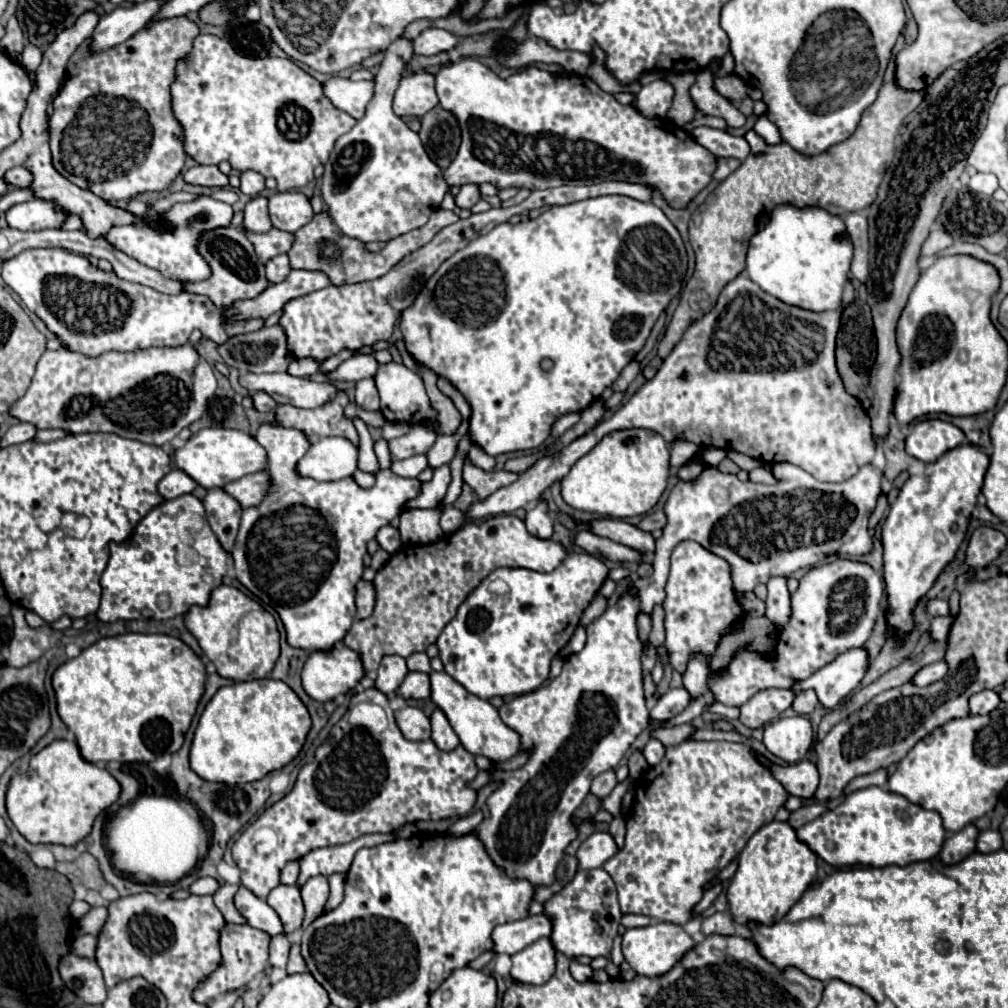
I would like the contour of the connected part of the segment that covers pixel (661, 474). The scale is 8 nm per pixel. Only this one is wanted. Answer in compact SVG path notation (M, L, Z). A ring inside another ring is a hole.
M650 429L612 431L600 439L584 457L580 457L570 473L560 481L562 499L580 511L604 517L636 517L650 511L668 483L670 449L668 443Z

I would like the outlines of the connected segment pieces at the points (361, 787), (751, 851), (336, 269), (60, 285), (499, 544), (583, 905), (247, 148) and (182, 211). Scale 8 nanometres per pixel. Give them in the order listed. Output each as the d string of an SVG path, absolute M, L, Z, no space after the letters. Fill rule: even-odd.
M370 687L364 693L356 693L350 705L362 701L376 703L386 711L388 729L384 729L382 733L358 733L354 729L350 731L348 715L344 715L332 727L328 739L316 749L314 761L306 763L300 769L292 791L286 797L282 797L278 803L268 807L234 843L232 857L242 871L242 885L248 887L256 897L264 899L276 885L280 885L282 867L288 861L302 859L312 849L350 843L366 833L392 833L406 823L416 823L422 819L438 821L446 817L464 817L472 811L476 803L476 791L470 789L468 783L478 773L474 755L468 753L462 745L458 745L452 751L440 751L432 741L414 743L404 739L404 735L400 733L394 721L394 711L390 709L388 697L376 687Z
M770 821L766 825L762 825L746 843L746 847L742 849L740 857L738 857L738 869L734 879L730 881L728 887L728 903L732 909L734 919L740 925L746 925L748 921L760 921L762 925L772 925L772 921L780 921L780 917L784 917L784 913L788 913L788 909L804 895L804 889L808 889L808 885L812 885L812 881L816 881L816 853L798 839L796 829L790 827L788 821Z
M438 209L436 213L432 213L430 221L424 227L414 229L412 233L406 233L404 237L396 237L396 239L388 241L386 247L378 253L368 253L364 249L364 243L344 237L344 233L340 233L340 229L336 229L336 225L332 225L332 219L328 217L328 213L320 213L308 225L304 225L302 229L296 231L296 245L292 245L292 249L288 253L290 267L292 269L308 269L308 271L324 271L330 277L332 285L362 283L362 281L378 279L378 277L386 275L400 259L404 259L412 251L420 249L428 241L432 241L440 229L456 223L458 219L460 217L454 211Z
M46 247L46 249L26 249L12 259L2 263L2 279L4 283L20 295L26 307L36 313L52 333L60 337L64 347L84 353L88 357L96 357L104 351L132 351L132 349L150 349L150 347L178 347L184 345L194 329L200 329L204 337L212 339L214 343L227 341L228 336L222 329L220 309L208 301L204 295L194 293L180 293L180 295L166 295L158 293L150 287L130 283L118 279L112 273L104 273L96 269L86 257L76 255L72 251L60 247Z
M516 515L488 517L478 525L466 523L454 535L446 535L432 545L402 545L374 577L378 599L372 617L354 621L344 637L344 645L360 655L366 675L376 677L378 663L384 655L396 653L408 657L436 643L468 593L472 593L494 569L524 567L550 573L564 557L566 551L562 545L552 539L532 537L524 521Z
M588 869L586 873L578 871L560 893L554 893L544 903L542 915L548 917L552 923L550 941L556 951L568 957L608 957L612 951L612 941L618 933L622 911L612 877L604 869Z
M204 33L192 41L192 51L178 61L170 95L172 113L182 127L186 155L202 165L218 165L220 161L228 161L234 171L242 173L252 169L264 177L274 177L278 181L278 191L290 191L308 185L314 179L314 169L328 161L336 137L354 125L354 117L348 117L348 113L336 109L324 97L322 85L312 75L302 71L294 61L282 57L246 57L240 55L226 39ZM290 103L310 113L310 131L300 141L288 141L276 127L280 109Z
M200 195L194 201L174 203L168 211L162 213L148 209L146 213L138 215L138 219L130 225L114 225L104 235L104 241L108 241L118 251L130 255L132 259L140 261L142 265L156 269L166 279L180 281L180 283L198 283L212 275L210 265L198 253L198 243L202 239L202 233L218 227L230 227L232 217L234 211L228 203L216 201L208 195ZM156 223L160 223L160 227Z

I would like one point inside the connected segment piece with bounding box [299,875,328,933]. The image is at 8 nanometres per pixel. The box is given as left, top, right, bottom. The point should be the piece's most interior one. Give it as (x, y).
(314, 894)

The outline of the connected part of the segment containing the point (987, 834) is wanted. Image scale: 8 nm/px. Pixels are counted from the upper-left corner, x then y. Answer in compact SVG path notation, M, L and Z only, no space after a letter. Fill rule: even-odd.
M994 829L982 831L980 837L978 837L978 851L980 853L992 853L992 851L998 851L998 849L1002 849L1000 833L994 831Z

